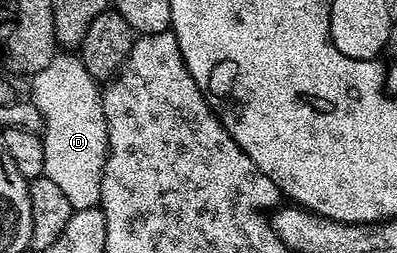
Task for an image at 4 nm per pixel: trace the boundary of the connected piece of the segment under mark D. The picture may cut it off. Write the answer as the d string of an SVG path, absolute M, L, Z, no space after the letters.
M55 54L52 62L35 74L29 84L34 95L32 102L42 115L44 174L56 182L74 209L99 207L102 202L100 182L110 149L99 81L84 70L81 55Z

